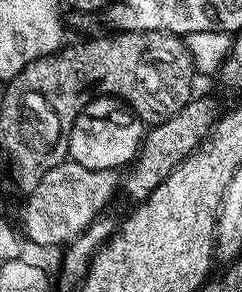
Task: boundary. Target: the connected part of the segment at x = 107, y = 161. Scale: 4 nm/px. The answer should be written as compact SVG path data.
M99 97L93 99L76 117L70 134L69 158L84 165L84 169L100 169L117 172L133 163L142 145L144 124L127 103L119 99Z

